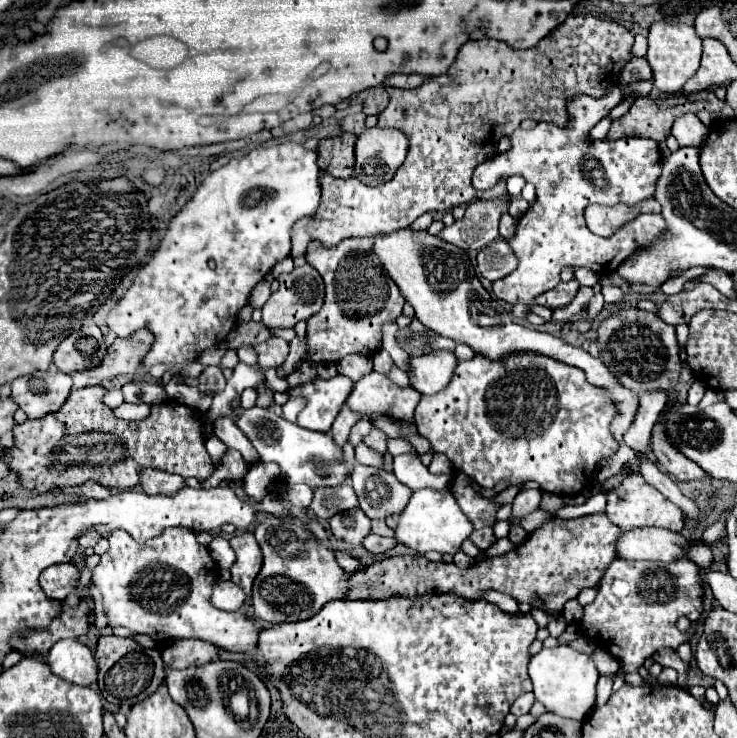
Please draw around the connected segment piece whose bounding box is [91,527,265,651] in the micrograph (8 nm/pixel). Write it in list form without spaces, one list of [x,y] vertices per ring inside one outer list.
[[[167,527],[161,535],[137,543],[129,533],[117,529],[109,535],[109,551],[101,555],[99,565],[93,569],[93,585],[103,595],[103,611],[109,619],[109,627],[125,627],[133,633],[149,635],[153,641],[177,641],[185,637],[211,641],[215,647],[227,651],[249,651],[257,645],[257,633],[265,623],[253,623],[241,611],[221,611],[209,605],[211,587],[217,581],[217,565],[213,563],[207,547],[199,545],[195,533],[185,527]]]

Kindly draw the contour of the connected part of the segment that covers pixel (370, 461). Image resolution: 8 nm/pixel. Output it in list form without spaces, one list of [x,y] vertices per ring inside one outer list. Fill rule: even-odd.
[[[363,443],[355,447],[355,459],[357,459],[359,463],[363,463],[363,465],[373,465],[373,467],[383,469],[383,457],[379,457],[373,449],[369,449],[369,447],[363,445]]]

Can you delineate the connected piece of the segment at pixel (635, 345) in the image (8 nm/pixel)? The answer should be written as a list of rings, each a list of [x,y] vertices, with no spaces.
[[[623,307],[621,311],[607,315],[597,327],[597,345],[601,347],[601,361],[617,377],[617,381],[633,393],[653,389],[671,391],[677,385],[681,359],[675,327],[661,321],[657,313],[641,311],[637,307]]]

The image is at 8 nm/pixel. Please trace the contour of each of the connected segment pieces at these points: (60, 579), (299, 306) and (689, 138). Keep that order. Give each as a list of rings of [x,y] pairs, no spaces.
[[[59,563],[59,565],[47,567],[41,573],[39,585],[43,587],[49,599],[63,601],[77,585],[77,579],[79,579],[79,569],[73,563]]]
[[[303,265],[303,267],[295,267],[293,273],[289,275],[281,275],[279,277],[279,291],[275,291],[269,301],[263,305],[263,325],[267,329],[289,329],[295,327],[295,323],[299,321],[307,321],[309,317],[313,317],[321,305],[323,305],[323,279],[321,275],[311,267],[311,265]]]
[[[683,115],[673,123],[671,133],[677,139],[679,147],[701,147],[707,139],[709,129],[695,115]]]

